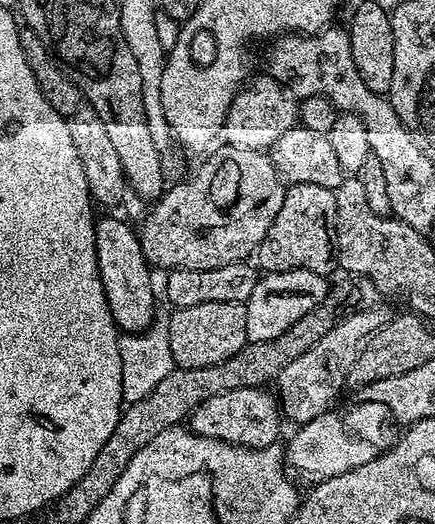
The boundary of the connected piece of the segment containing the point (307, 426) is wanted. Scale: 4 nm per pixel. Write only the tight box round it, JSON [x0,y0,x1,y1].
[286,401,398,484]

